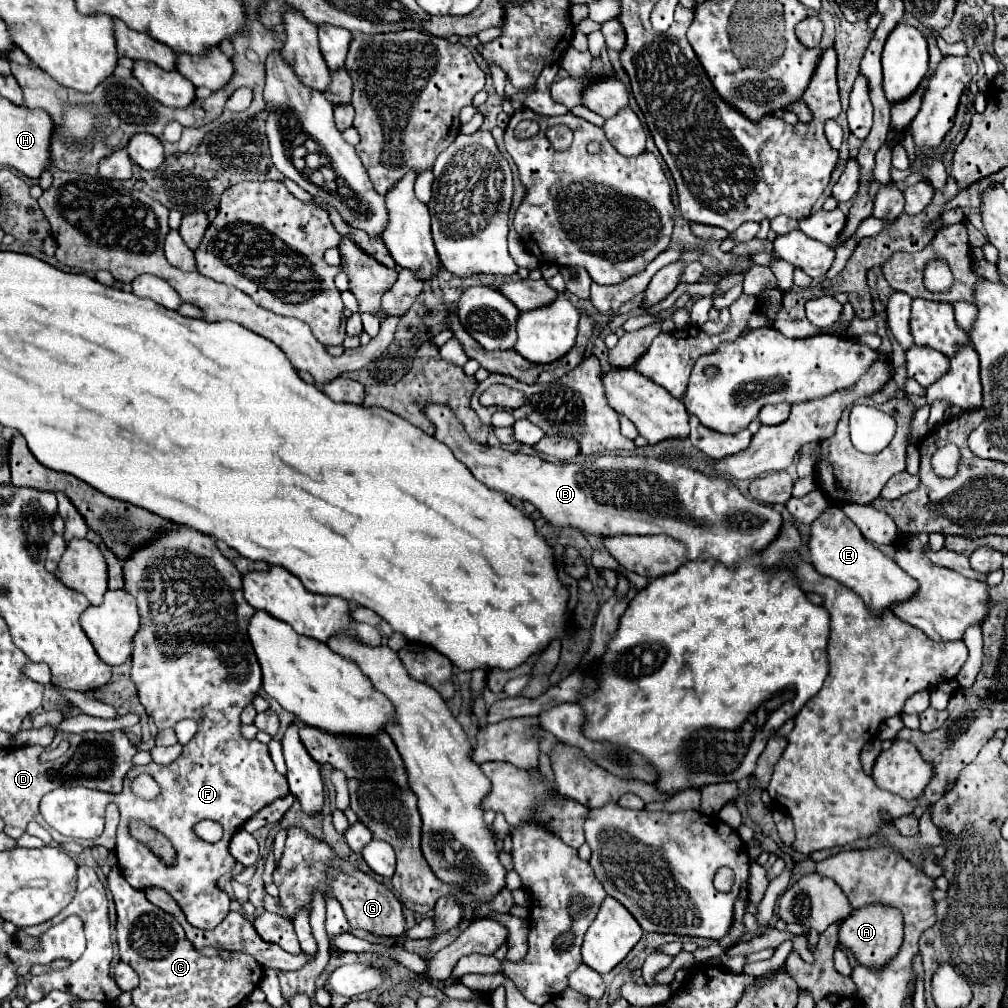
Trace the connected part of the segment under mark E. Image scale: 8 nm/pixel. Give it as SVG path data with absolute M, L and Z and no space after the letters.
M830 506L824 514L820 514L820 518L816 518L816 522L812 522L806 546L816 572L830 576L860 594L868 608L876 614L896 600L908 600L918 590L918 582L910 578L892 558L884 556L874 544L870 544L838 506Z

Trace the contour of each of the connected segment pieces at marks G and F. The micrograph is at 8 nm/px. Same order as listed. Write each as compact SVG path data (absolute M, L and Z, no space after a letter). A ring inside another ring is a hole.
M300 828L288 830L286 848L280 866L274 872L274 884L280 888L280 902L290 916L294 916L298 908L310 906L310 890L320 888L322 892L326 892L326 888L330 888L338 898L338 902L342 904L350 926L388 938L398 938L406 930L402 904L392 890L376 882L368 874L360 872L356 866L348 864L346 860L338 858L322 840L312 838Z
M174 524L168 534L160 534L156 542L148 542L148 546L138 548L124 560L124 590L136 598L140 612L140 630L134 638L132 652L132 670L130 676L138 688L138 696L146 714L154 718L159 730L173 728L184 718L192 718L198 724L198 732L192 742L184 746L178 760L172 764L146 764L134 766L124 778L124 790L114 796L114 804L120 808L120 824L116 834L116 858L120 872L126 882L138 890L146 890L150 886L164 888L182 908L188 922L192 926L210 930L216 928L226 914L230 912L228 894L218 888L218 880L222 874L230 874L236 866L236 858L230 854L230 838L238 832L248 818L252 818L260 808L272 804L278 798L290 794L288 782L278 770L268 754L268 746L258 740L246 740L240 734L240 714L252 702L256 692L260 690L260 664L256 662L252 644L248 642L248 620L256 610L248 606L242 596L242 576L236 566L222 556L216 548L212 536L202 534L190 526ZM140 774L150 774L160 786L160 796L154 800L144 800L132 792L132 780ZM140 820L152 830L168 836L170 844L176 850L176 858L172 864L164 864L144 842L132 838L130 822ZM204 820L216 820L224 828L222 840L210 844L196 836L194 826Z

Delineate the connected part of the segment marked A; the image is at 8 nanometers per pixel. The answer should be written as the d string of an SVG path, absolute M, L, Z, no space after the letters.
M876 902L876 906L862 906L856 908L848 918L844 918L844 922L840 924L840 944L850 948L858 962L864 966L882 966L886 964L890 958L896 956L900 944L902 944L902 918L900 918L900 910L892 908L892 906L884 906L882 902Z

